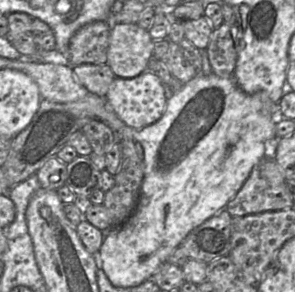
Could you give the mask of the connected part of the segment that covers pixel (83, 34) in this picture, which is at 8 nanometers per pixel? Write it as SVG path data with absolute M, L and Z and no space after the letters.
M95 21L77 30L69 42L67 63L107 64L111 25L109 21Z

